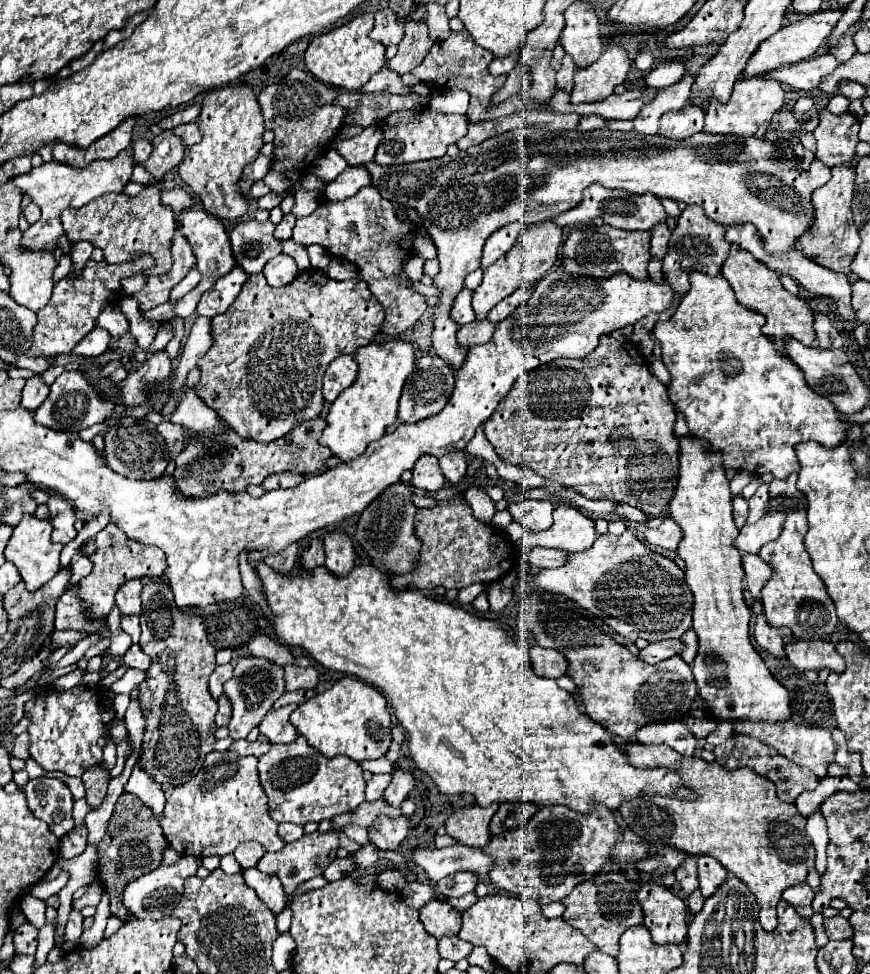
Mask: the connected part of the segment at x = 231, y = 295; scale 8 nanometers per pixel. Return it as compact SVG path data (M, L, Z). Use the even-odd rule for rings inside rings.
M234 267L226 277L220 277L214 283L214 287L202 295L198 303L198 315L216 317L224 313L232 305L232 301L236 299L236 295L240 293L240 289L248 279L250 275L244 273L244 269L240 267Z

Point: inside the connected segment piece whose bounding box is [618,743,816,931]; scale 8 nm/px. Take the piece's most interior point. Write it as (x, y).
(737, 819)

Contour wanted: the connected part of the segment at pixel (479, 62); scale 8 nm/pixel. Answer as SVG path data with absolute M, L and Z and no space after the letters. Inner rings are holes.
M462 31L462 33L452 33L446 41L440 41L440 43L434 43L430 53L426 55L426 59L414 69L410 71L408 75L402 75L400 79L404 81L404 85L416 85L416 83L434 83L436 89L442 89L442 87L448 87L448 89L466 89L470 93L470 109L468 109L468 121L476 123L476 121L484 121L484 119L496 119L500 115L510 115L510 101L498 105L498 107L490 107L490 97L504 85L506 77L500 75L500 77L492 77L488 73L488 65L490 65L490 59L494 58L494 55L476 45L470 37L468 31Z

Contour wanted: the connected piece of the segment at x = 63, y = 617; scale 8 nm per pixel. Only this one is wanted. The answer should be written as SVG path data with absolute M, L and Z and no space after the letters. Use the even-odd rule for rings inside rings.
M78 587L68 589L56 604L56 630L98 631L104 621L90 621L84 613L84 603L78 599Z

